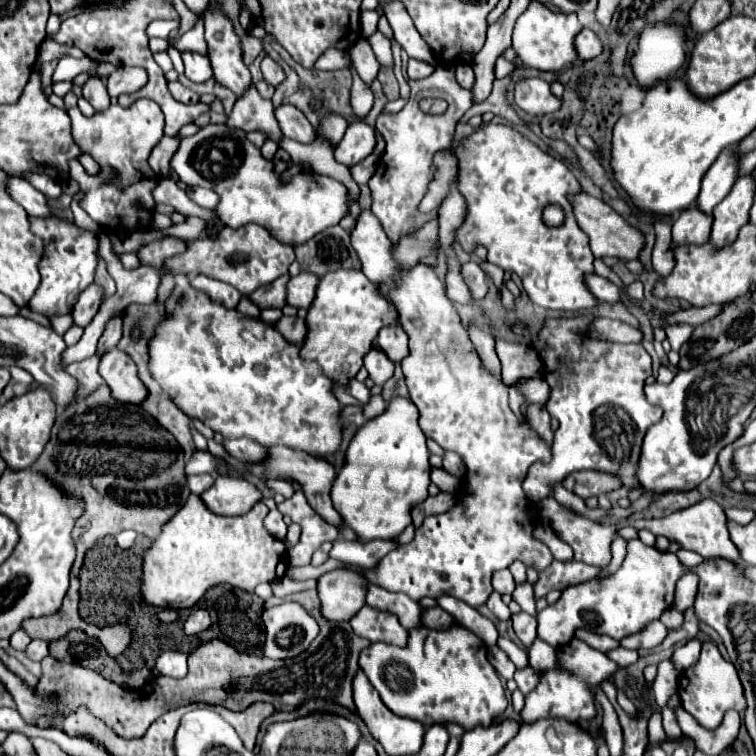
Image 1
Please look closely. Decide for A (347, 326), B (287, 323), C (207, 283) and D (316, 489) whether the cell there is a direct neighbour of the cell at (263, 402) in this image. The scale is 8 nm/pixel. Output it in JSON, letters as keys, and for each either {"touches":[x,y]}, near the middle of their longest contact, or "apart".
{"A":{"touches":[317,363]},"B":{"touches":[284,336]},"C":{"touches":[211,298]},"D":{"touches":[299,450]}}

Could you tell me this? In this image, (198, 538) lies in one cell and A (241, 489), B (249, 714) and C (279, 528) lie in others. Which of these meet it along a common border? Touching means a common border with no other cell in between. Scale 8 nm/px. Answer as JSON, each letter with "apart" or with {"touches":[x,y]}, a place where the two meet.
{"A":{"touches":[223,514]},"B":"apart","C":{"touches":[269,532]}}

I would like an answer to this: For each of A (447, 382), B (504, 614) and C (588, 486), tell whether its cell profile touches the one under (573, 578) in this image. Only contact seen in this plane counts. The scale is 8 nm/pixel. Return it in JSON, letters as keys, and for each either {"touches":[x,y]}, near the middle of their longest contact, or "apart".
{"A":{"touches":[546,567]},"B":"apart","C":"apart"}

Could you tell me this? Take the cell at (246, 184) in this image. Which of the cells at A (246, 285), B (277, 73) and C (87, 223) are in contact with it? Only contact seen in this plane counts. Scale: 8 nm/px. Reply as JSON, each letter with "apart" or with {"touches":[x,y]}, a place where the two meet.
{"A":{"touches":[264,228]},"B":"apart","C":"apart"}

